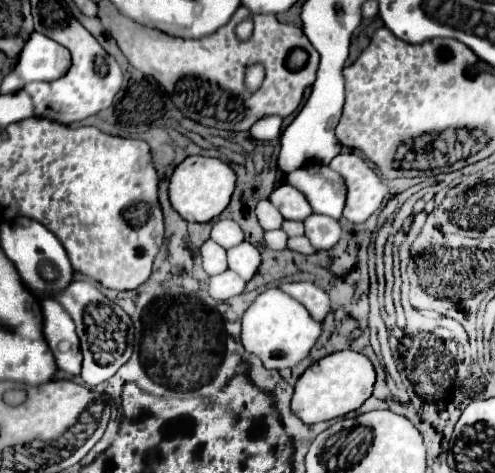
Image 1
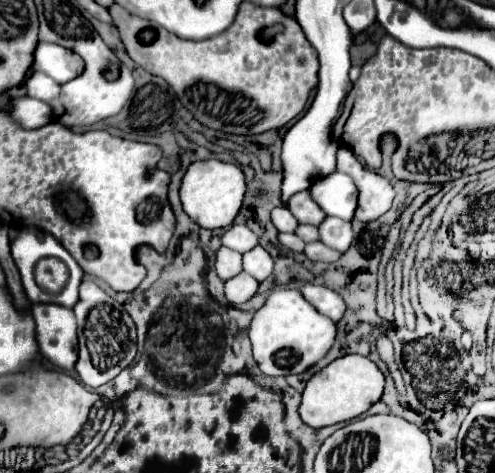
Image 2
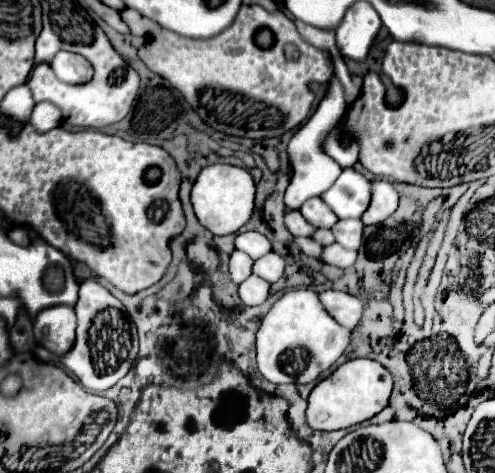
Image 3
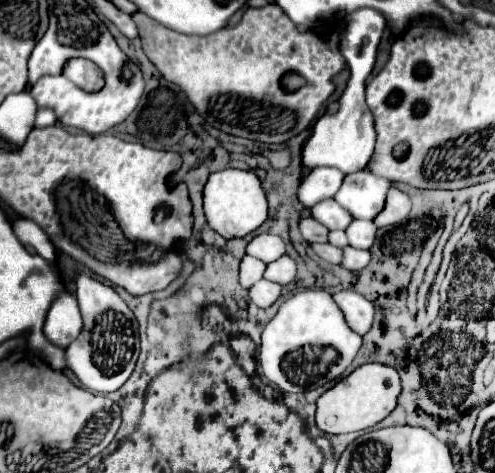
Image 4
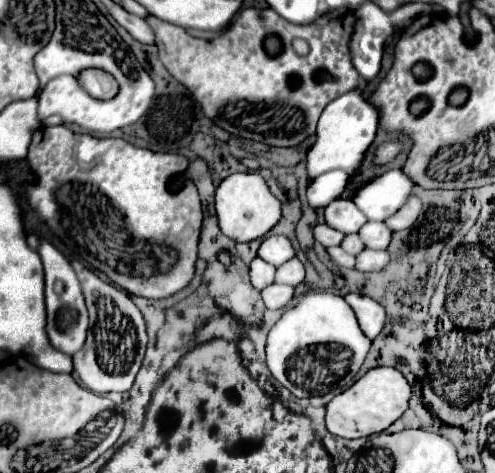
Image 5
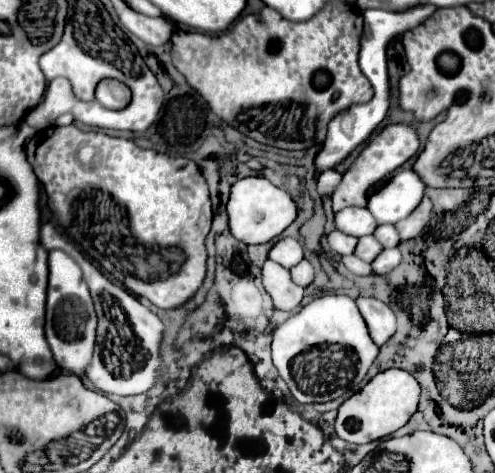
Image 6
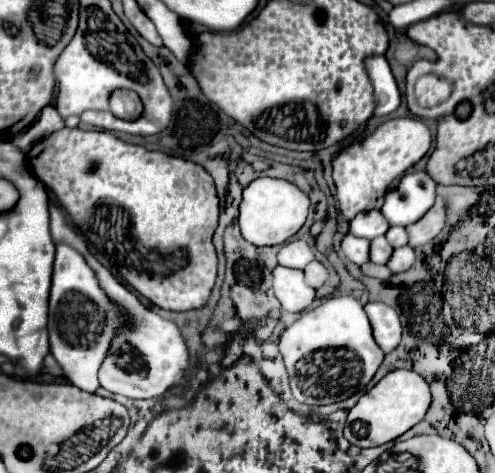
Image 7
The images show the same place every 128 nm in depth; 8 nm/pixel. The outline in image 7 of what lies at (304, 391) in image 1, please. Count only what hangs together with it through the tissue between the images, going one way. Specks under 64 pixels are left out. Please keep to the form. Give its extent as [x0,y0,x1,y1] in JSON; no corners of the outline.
[344,370,432,448]

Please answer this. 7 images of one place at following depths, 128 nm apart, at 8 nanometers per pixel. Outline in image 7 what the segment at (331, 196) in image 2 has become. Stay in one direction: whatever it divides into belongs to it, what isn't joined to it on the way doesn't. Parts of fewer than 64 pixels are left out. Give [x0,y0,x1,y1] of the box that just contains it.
[380,172,436,226]

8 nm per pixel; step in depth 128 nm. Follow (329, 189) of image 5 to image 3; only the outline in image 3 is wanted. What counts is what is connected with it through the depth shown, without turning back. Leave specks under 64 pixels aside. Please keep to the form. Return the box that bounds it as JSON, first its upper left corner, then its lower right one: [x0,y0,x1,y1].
[284,76,346,210]

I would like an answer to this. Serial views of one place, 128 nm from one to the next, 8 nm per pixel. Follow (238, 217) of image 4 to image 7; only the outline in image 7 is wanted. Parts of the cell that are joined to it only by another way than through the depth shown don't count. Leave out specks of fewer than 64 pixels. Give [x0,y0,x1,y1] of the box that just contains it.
[238,178,310,246]

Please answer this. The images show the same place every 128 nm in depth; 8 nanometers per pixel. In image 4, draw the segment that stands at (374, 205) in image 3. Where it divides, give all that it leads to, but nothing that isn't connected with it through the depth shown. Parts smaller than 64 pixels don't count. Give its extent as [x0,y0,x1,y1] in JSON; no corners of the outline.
[374,188,412,228]

